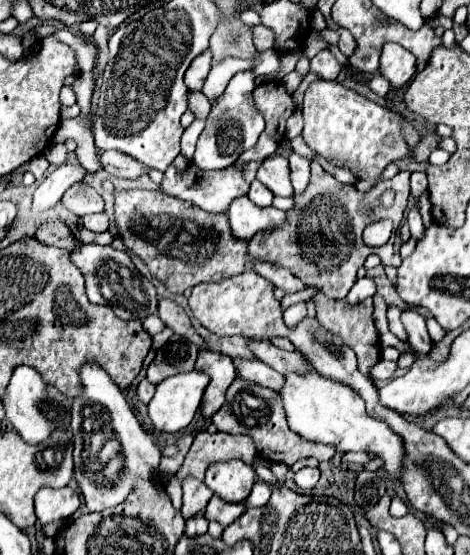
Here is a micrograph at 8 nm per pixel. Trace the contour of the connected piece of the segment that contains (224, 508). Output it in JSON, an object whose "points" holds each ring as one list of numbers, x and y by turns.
{"points":[[214,495,214,497,210,499,208,507,206,507,206,519,208,519,208,521,216,519,216,521,222,523,222,527,228,527,228,525,230,525,232,521,236,521,244,511,246,511,244,501,240,501,240,503,228,503,228,501,220,499,218,495]]}

